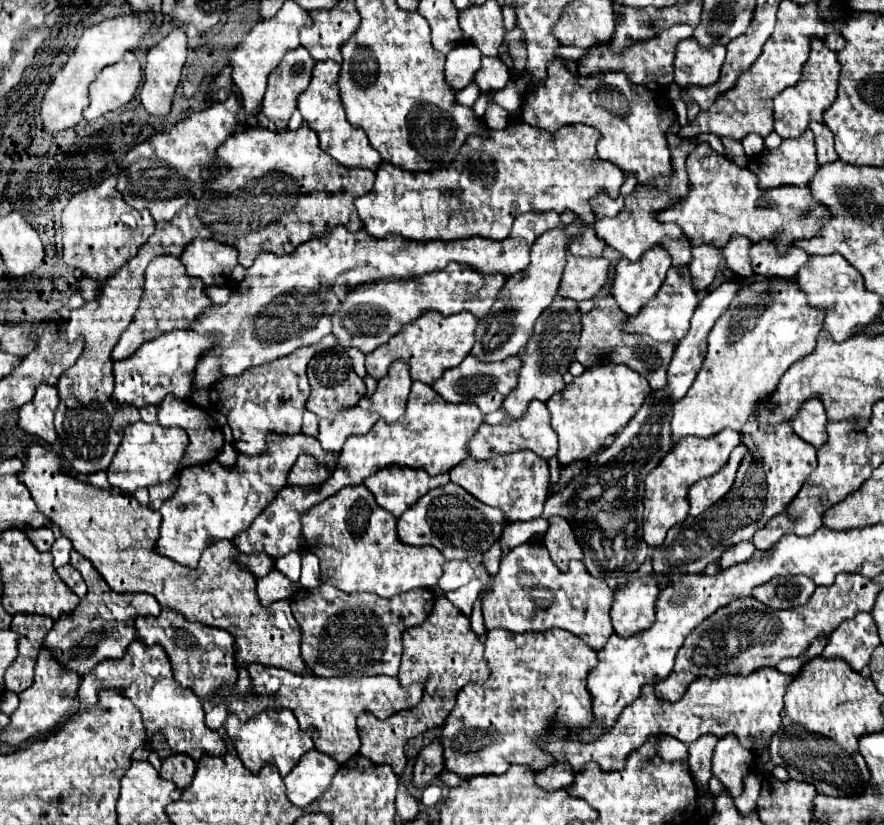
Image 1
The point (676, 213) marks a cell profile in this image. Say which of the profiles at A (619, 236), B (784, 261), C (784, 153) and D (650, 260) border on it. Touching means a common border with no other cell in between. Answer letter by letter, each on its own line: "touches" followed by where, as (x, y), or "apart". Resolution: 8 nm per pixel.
A: touches (679, 202)
B: touches (774, 246)
C: touches (772, 188)
D: apart

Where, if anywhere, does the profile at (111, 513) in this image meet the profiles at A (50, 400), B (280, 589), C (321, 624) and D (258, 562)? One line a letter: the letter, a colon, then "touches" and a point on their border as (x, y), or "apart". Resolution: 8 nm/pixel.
A: touches (43, 443)
B: touches (259, 598)
C: touches (300, 636)
D: touches (247, 567)

